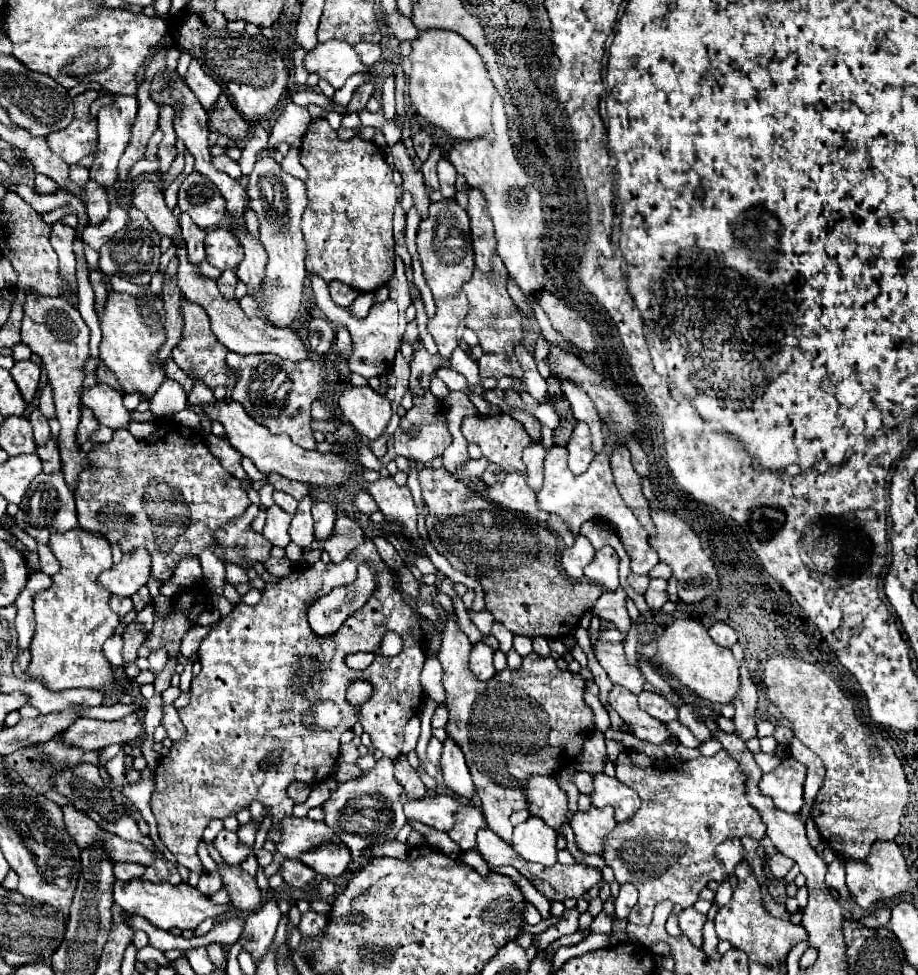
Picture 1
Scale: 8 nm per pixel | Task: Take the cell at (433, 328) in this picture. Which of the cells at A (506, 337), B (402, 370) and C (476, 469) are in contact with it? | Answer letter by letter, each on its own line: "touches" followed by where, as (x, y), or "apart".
A: touches (465, 293)
B: apart
C: apart

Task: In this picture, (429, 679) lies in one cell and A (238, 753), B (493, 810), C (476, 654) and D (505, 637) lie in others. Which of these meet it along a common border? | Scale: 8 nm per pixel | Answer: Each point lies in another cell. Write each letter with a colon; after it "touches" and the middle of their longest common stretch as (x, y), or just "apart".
A: touches (420, 676)
B: touches (441, 678)
C: apart
D: apart

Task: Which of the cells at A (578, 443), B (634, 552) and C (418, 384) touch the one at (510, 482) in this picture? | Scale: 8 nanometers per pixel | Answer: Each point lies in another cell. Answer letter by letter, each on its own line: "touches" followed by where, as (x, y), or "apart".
A: apart
B: touches (540, 506)
C: apart

